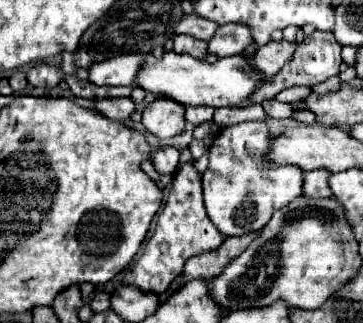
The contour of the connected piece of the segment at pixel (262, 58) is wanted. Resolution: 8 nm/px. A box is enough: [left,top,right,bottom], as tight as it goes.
[255,29,304,78]

